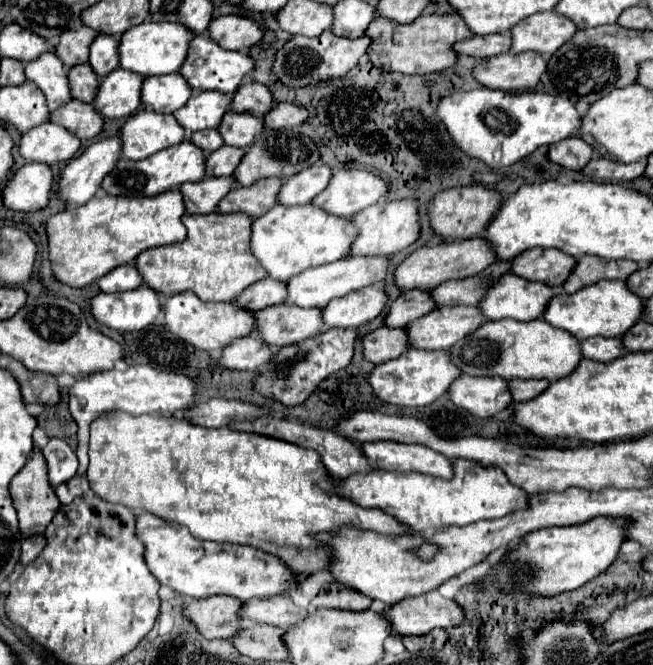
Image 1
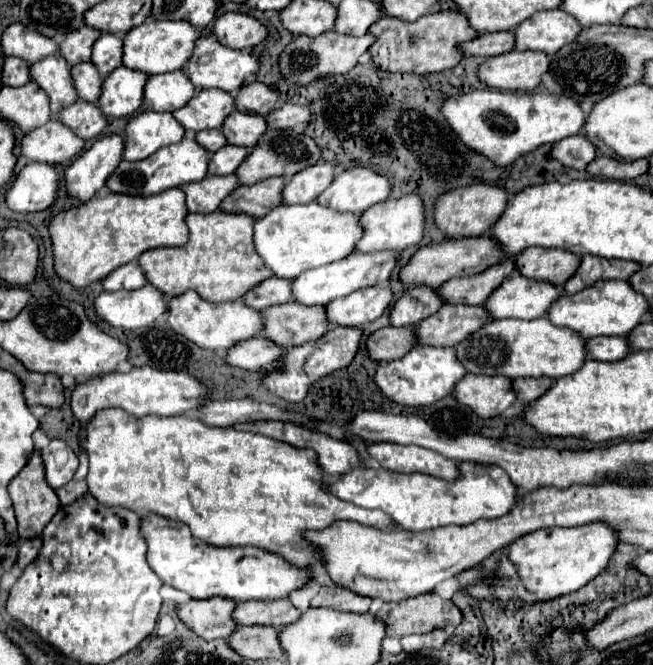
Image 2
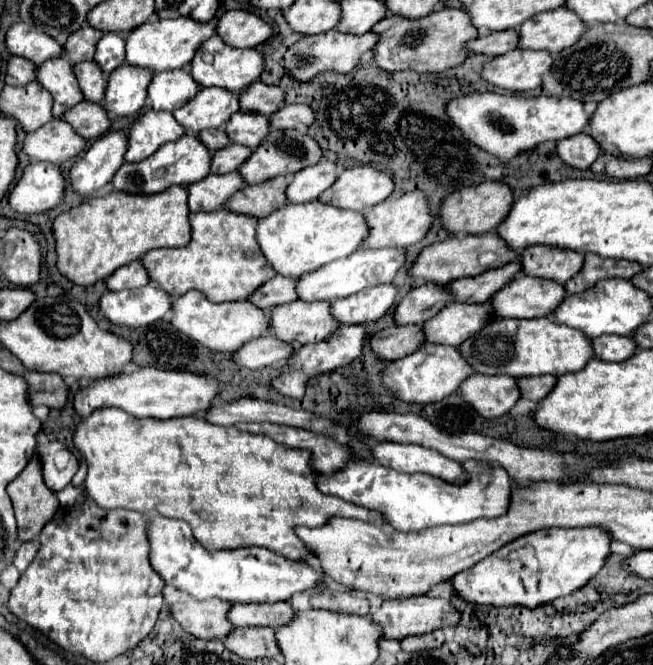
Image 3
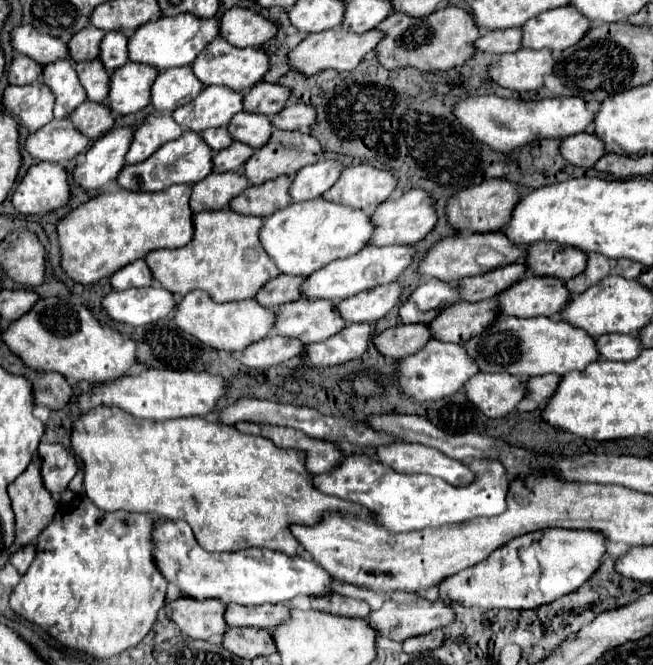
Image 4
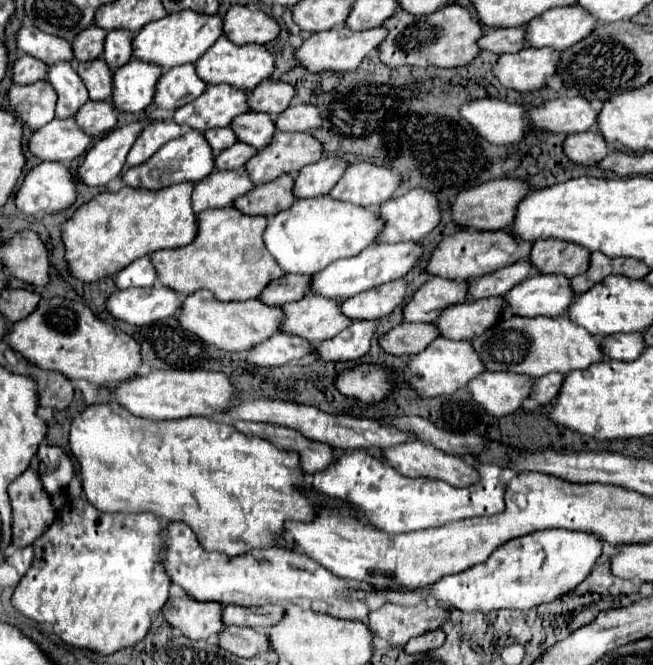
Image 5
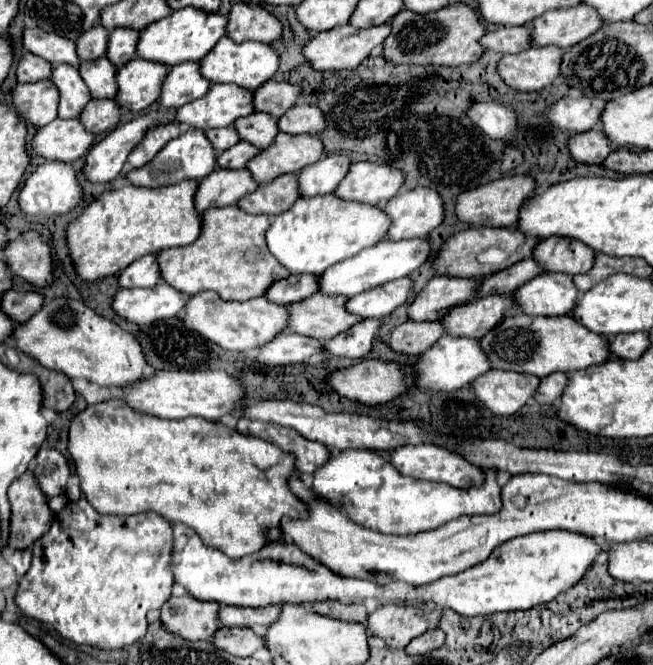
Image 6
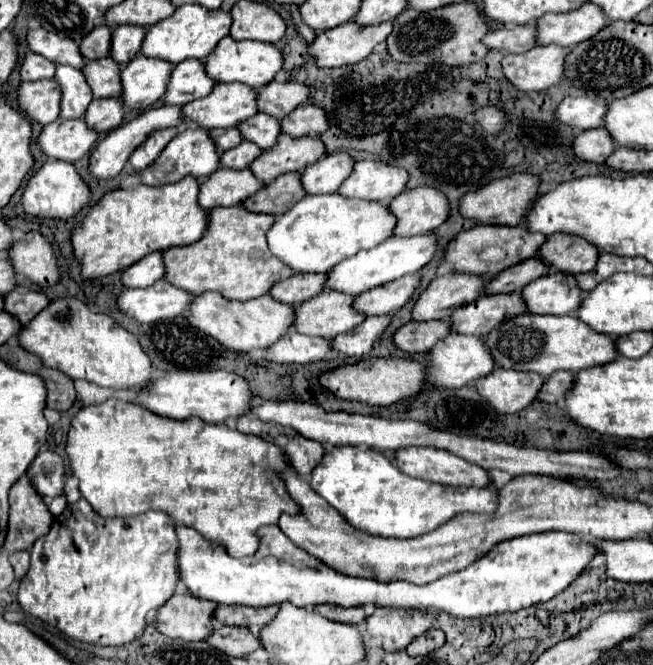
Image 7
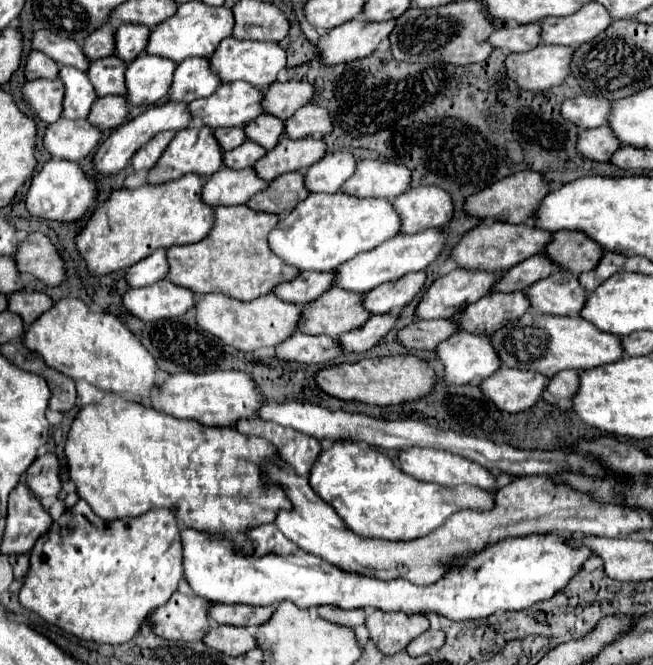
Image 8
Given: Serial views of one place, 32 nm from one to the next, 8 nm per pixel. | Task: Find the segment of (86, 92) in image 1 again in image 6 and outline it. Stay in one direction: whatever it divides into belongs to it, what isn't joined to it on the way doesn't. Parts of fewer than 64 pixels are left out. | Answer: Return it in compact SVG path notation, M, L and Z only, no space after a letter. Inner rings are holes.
M104 58L98 60L90 60L90 62L82 62L78 68L82 80L86 82L90 96L94 100L102 100L102 98L112 98L116 92L116 84L114 84L114 76L116 76L116 68L106 62Z

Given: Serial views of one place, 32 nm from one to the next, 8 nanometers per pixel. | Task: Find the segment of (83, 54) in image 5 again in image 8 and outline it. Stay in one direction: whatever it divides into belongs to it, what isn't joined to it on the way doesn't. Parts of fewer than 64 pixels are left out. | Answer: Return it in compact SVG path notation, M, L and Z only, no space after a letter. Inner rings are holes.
M104 24L102 28L96 28L82 46L82 52L88 60L100 60L114 54L114 28L110 24Z

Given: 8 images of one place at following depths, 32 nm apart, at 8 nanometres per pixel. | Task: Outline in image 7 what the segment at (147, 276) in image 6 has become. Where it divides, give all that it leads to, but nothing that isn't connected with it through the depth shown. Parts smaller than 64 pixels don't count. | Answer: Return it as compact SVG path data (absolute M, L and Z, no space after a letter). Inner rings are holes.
M152 252L122 272L122 284L126 288L148 288L162 276L162 252Z

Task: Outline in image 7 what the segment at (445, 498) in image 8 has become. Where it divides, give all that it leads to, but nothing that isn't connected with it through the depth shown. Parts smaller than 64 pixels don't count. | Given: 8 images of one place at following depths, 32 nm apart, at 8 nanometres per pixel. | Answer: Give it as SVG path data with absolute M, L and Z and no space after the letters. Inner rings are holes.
M334 448L332 452L326 452L322 464L318 464L318 468L314 468L312 472L312 488L316 490L316 494L328 500L328 504L332 504L340 514L344 514L354 528L378 536L396 536L396 538L412 538L418 534L432 532L434 528L446 524L450 518L464 512L490 514L496 512L498 508L498 488L494 480L490 480L490 484L484 488L452 488L444 484L418 480L402 474L386 456L370 448Z

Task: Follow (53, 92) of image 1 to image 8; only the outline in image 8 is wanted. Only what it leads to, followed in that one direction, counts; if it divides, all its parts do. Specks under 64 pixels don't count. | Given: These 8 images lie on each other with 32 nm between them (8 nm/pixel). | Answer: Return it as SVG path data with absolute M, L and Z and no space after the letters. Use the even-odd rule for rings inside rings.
M60 66L58 78L64 84L64 118L86 118L90 104L96 100L94 88L90 88L90 80L86 80L86 74L82 70L70 68L70 66Z

